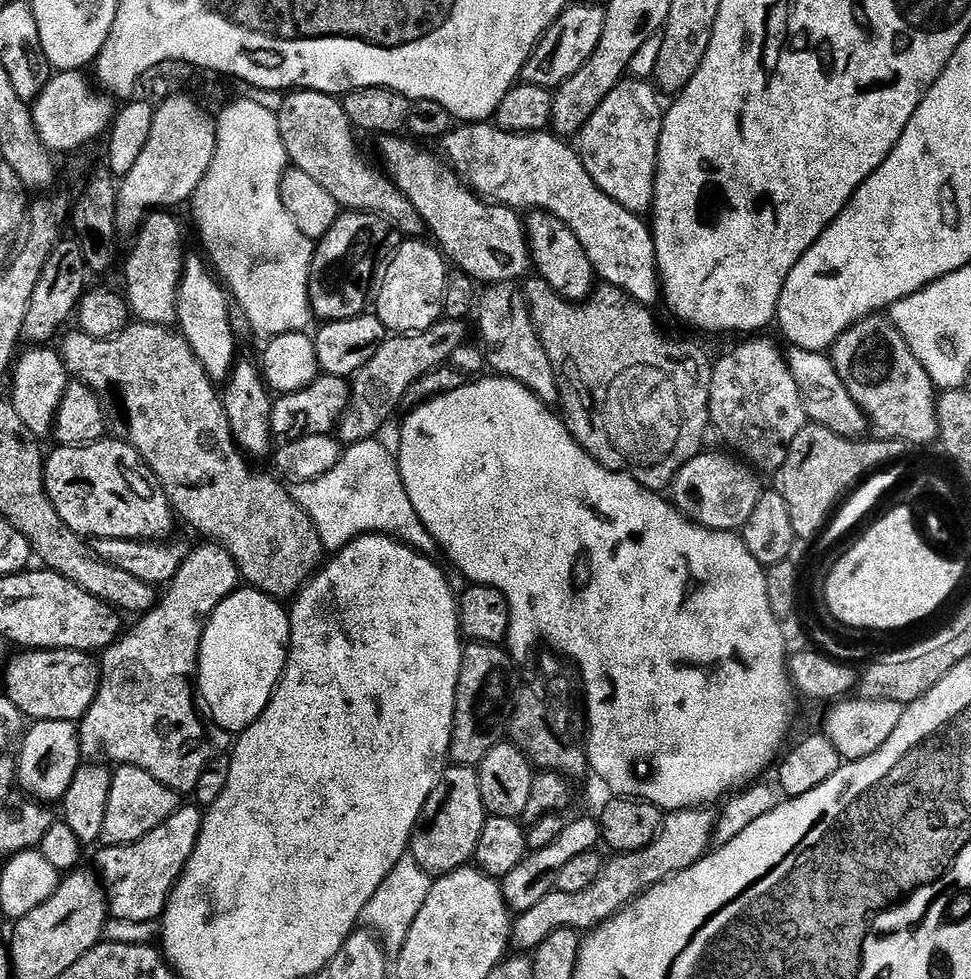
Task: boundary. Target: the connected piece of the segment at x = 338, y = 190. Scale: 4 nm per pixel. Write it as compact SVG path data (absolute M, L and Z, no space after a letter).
M292 90L276 112L278 130L291 163L310 174L334 197L344 210L383 214L401 229L418 224L418 213L411 200L396 187L389 177L364 162L356 149L354 125L348 119L343 103L327 92Z

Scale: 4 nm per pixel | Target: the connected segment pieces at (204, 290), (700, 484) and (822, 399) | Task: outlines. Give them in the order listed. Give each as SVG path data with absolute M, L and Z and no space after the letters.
M189 255L185 259L184 273L180 276L180 286L176 289L176 317L179 331L194 350L198 362L202 362L206 374L214 382L224 382L232 373L232 365L236 363L238 353L236 336L232 333L232 320L228 317L230 296L225 285L216 281L217 273L213 272L200 256Z
M701 451L699 456L675 469L676 481L672 488L680 496L689 496L700 507L699 523L725 530L739 529L748 521L750 514L754 514L754 506L758 506L762 491L761 477L739 459L731 460L720 452L708 451Z
M796 350L793 353L793 356L790 356L790 367L800 387L800 393L804 399L804 409L806 410L809 421L817 424L825 424L826 427L834 430L839 436L847 436L849 438L863 437L867 433L864 431L869 431L870 421L864 415L864 410L861 408L860 403L852 396L852 391L844 383L844 379L840 377L836 367L832 365L831 355L824 352L806 352L803 350Z

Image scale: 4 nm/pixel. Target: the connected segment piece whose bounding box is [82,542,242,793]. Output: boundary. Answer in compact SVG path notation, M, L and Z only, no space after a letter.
M208 543L212 544L204 544L181 559L180 568L171 577L172 586L168 593L161 598L160 605L141 620L141 632L121 635L116 643L103 649L100 689L90 710L82 717L83 735L93 736L104 747L106 755L113 756L116 762L136 764L147 772L153 772L181 793L191 793L195 789L204 767L214 756L214 752L207 748L213 725L198 699L196 685L204 627L216 607L242 584L242 573L235 556L219 543Z

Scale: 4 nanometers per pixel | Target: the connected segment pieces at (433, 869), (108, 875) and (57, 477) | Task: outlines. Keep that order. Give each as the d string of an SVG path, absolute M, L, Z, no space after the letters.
M472 766L452 767L445 767L412 834L411 853L432 874L454 872L457 868L465 867L475 857L478 838L482 838L482 826L486 819L479 771Z
M177 807L172 816L155 828L152 832L147 832L137 840L132 840L129 844L109 843L108 848L100 852L99 875L106 885L109 897L112 897L113 911L126 920L152 920L163 917L164 910L168 906L168 899L172 896L172 889L180 881L180 875L184 872L186 862L190 854L194 854L196 843L200 837L200 828L204 825L204 812L199 807L192 808Z
M101 438L87 444L56 446L44 461L44 485L62 522L85 537L152 542L172 528L174 504L163 492L152 465L136 445Z

